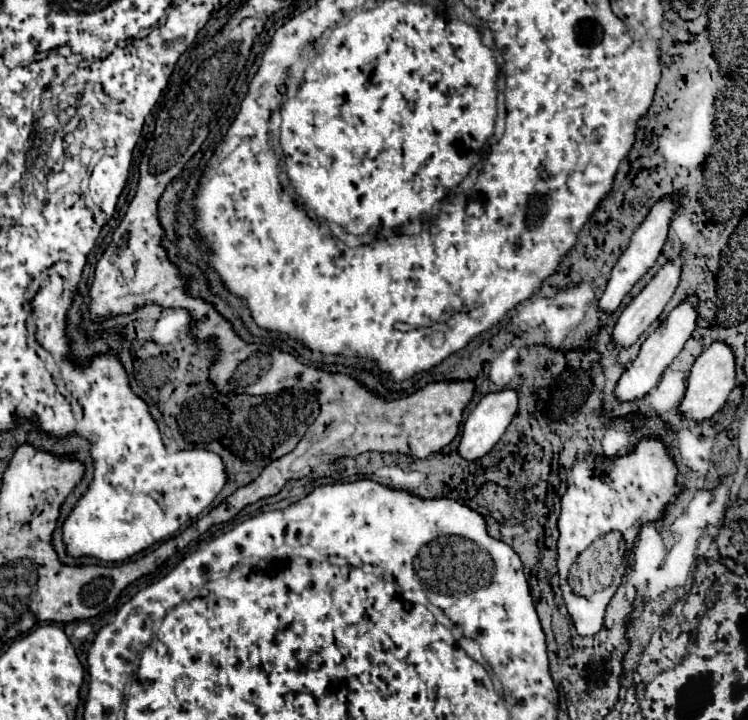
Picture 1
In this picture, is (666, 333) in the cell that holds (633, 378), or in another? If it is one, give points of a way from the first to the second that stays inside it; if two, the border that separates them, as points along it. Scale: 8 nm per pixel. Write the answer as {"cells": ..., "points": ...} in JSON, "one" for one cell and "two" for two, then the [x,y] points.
{"cells":"one","points":[[656,362]]}

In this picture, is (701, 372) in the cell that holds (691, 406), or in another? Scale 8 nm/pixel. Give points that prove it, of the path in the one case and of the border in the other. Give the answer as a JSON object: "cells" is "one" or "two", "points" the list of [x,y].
{"cells":"one","points":[[701,389]]}

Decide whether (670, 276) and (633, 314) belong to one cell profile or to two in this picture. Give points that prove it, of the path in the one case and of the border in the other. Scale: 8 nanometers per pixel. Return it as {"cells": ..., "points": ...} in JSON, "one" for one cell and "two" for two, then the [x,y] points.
{"cells":"one","points":[[655,299]]}

